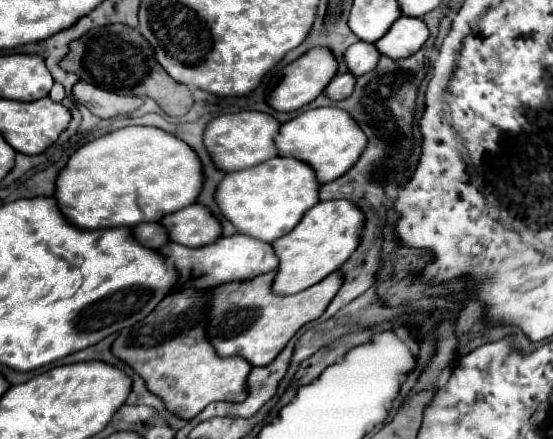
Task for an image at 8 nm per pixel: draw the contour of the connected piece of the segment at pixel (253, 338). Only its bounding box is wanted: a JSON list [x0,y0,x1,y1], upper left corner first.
[207,271,343,367]

